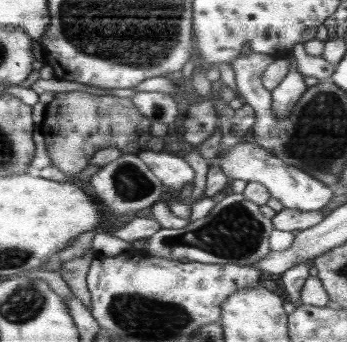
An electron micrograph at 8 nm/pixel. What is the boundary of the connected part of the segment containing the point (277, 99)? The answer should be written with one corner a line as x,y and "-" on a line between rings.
291,49
286,57
290,60
290,70
288,70
288,74
284,76
282,82
271,92
273,100
272,112
274,112
276,118
280,118
280,120
284,120
293,115
293,108
297,100
306,95
309,89
304,80
304,76
298,71
298,67
296,67
294,51

